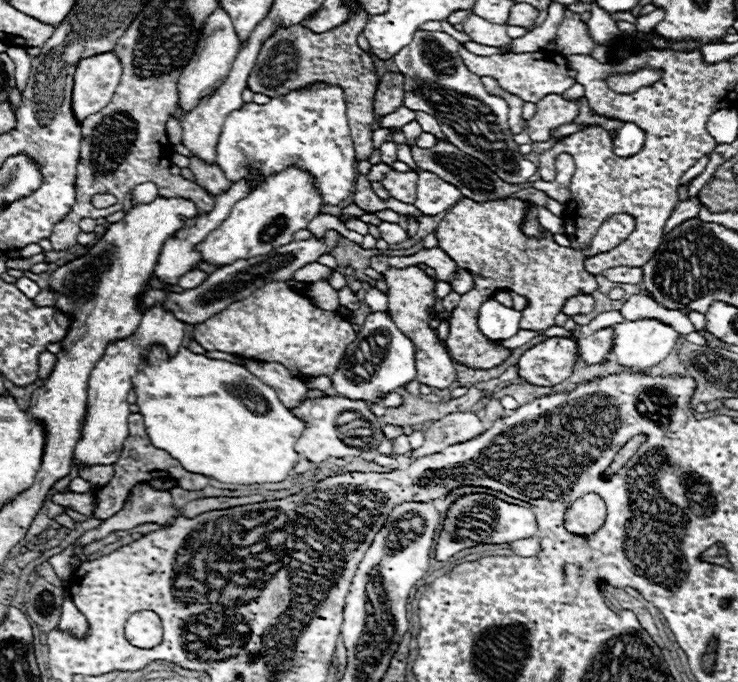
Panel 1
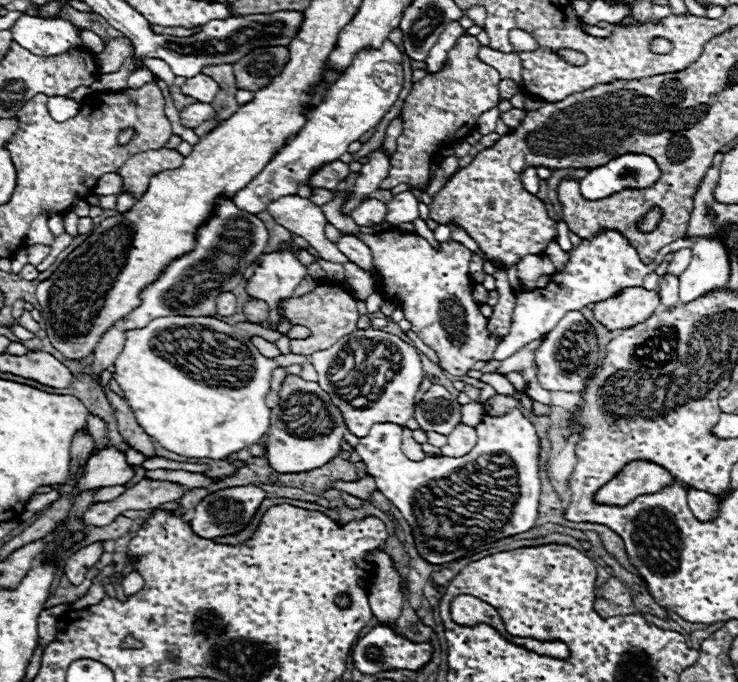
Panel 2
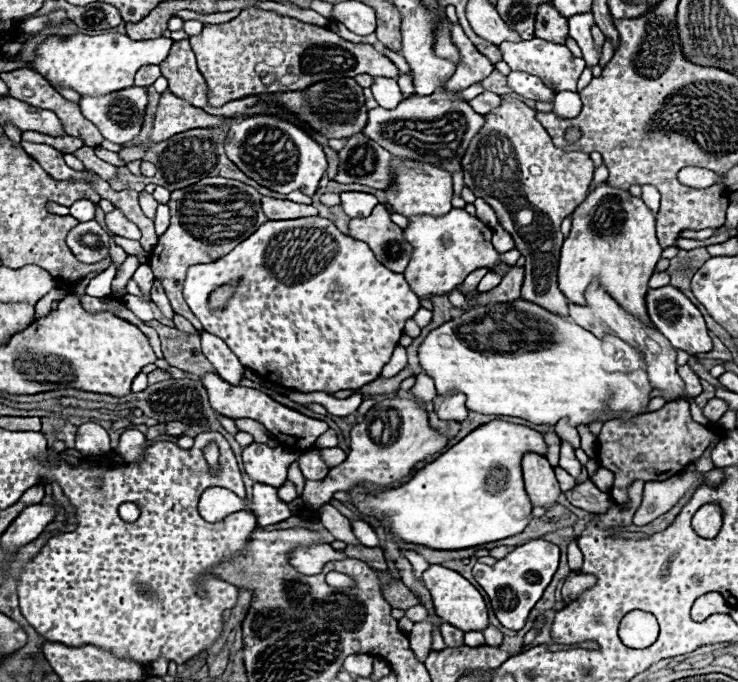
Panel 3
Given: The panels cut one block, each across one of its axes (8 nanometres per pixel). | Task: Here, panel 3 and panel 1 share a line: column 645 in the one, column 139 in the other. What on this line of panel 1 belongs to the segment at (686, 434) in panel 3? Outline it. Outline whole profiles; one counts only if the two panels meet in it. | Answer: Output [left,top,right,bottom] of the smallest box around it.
[94,414,210,520]

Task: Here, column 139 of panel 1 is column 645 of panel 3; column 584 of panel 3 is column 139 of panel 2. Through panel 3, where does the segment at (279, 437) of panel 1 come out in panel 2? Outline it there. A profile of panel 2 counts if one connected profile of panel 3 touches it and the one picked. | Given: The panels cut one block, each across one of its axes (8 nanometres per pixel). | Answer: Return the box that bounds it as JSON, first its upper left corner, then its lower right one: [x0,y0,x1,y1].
[114,316,278,460]

